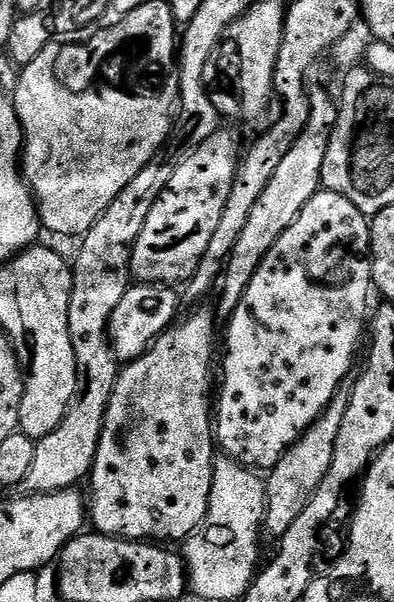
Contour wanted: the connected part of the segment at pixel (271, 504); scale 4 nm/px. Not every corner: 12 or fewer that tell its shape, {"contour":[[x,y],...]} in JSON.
{"contour":[[349,396],[291,445],[265,479],[263,531],[273,541],[323,485]]}

